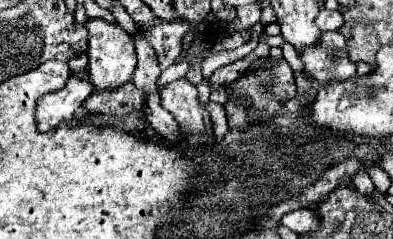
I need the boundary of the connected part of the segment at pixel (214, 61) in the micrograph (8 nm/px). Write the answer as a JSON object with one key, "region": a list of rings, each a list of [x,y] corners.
{"region":[[[258,22],[249,31],[252,37],[246,45],[242,45],[242,47],[238,47],[238,49],[234,49],[234,51],[208,53],[206,59],[202,61],[202,79],[208,79],[216,69],[220,69],[220,67],[224,67],[224,65],[228,65],[228,63],[232,63],[232,61],[238,61],[238,59],[242,59],[244,55],[248,55],[248,53],[256,47],[256,43],[259,43],[258,35],[262,31],[263,27],[260,25],[260,22]]]}

